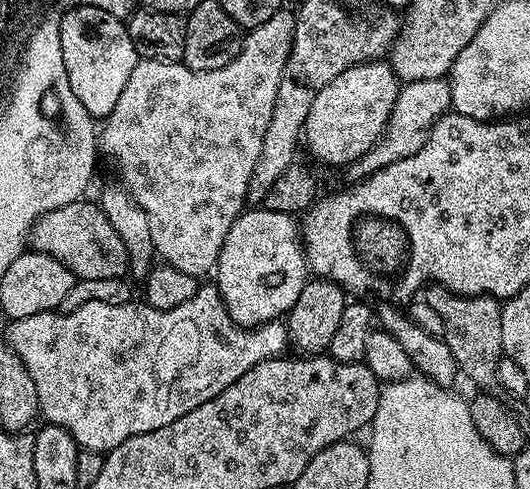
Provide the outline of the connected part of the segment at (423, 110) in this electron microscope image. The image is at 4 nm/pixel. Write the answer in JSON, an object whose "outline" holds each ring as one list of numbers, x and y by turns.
{"outline":[[421,79,420,81,408,81,402,86,397,95,397,99,393,103,393,111,389,115,389,119,383,128,383,134,377,139,377,143,373,147,369,147,369,151,365,151,365,155,361,155,357,159,353,159,345,167,348,182,363,181,369,175,373,175,377,171,381,171,385,167,389,167,389,163,397,163,397,159,405,159,409,155,413,155,413,151,417,151,425,143,428,133,431,132,433,126,437,123,437,119,441,119,444,113,451,109,451,87,446,80,443,79]]}

